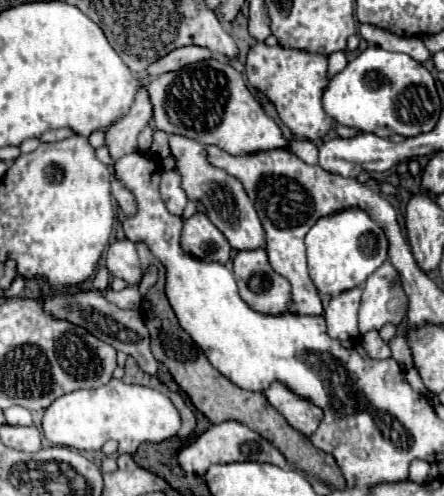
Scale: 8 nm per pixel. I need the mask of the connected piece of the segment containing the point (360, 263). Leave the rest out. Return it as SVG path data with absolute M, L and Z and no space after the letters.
M347 209L321 217L305 237L309 275L319 293L339 295L359 287L387 259L387 237L361 209Z

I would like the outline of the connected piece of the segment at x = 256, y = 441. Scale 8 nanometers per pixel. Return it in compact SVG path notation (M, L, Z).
M223 421L219 425L209 427L195 443L181 449L177 459L179 459L179 465L183 467L183 471L189 475L205 475L207 469L215 463L237 463L237 461L271 463L271 465L277 465L281 469L287 467L285 457L269 441L265 441L259 433L255 433L253 429L249 429L237 421Z

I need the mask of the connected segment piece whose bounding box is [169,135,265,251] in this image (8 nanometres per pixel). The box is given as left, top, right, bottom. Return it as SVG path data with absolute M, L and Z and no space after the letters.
M169 135L169 147L171 155L175 159L175 169L181 175L181 187L187 193L191 201L197 201L199 211L203 211L213 225L227 237L229 245L237 251L245 249L259 249L265 245L265 233L261 227L261 221L257 217L257 211L247 197L241 181L227 171L213 167L207 159L207 153L203 145L199 145L193 139L181 137L181 135Z

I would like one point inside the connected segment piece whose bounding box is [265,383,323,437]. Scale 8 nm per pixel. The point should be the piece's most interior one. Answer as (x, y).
(300, 414)

